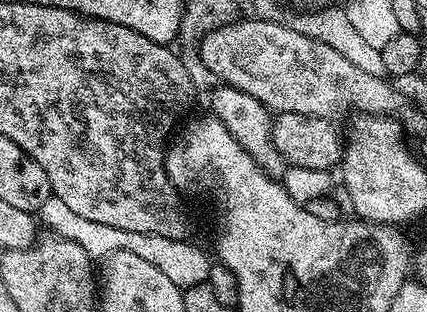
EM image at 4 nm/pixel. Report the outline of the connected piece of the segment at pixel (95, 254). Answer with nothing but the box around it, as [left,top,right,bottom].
[39,194,211,289]

